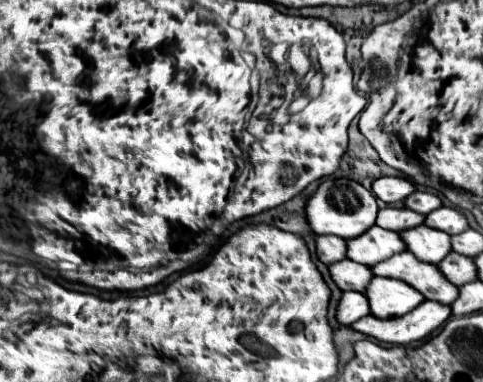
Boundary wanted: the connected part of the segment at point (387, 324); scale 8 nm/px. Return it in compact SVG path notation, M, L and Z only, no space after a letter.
M425 301L411 313L393 319L377 319L373 315L361 317L351 327L365 335L371 335L385 343L407 345L419 341L433 331L437 331L451 317L449 305L439 305L437 301Z

